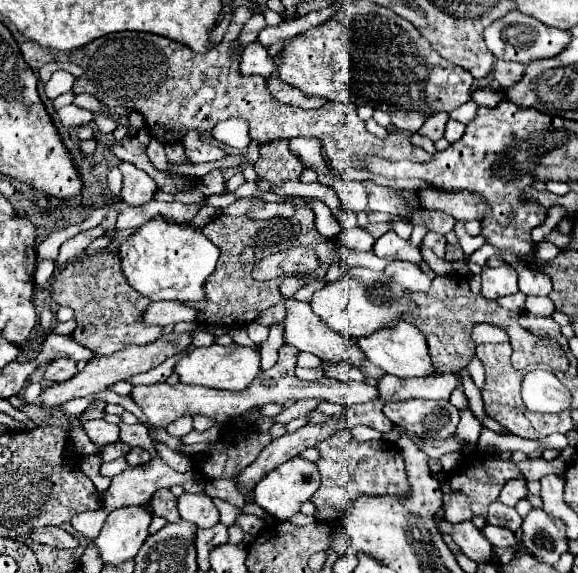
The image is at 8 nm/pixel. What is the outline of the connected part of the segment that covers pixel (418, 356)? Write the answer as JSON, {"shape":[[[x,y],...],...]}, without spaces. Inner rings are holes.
{"shape":[[[400,320],[394,330],[384,328],[384,332],[376,332],[372,336],[358,338],[356,344],[368,356],[368,360],[374,362],[378,368],[382,368],[386,374],[392,374],[392,376],[398,376],[398,378],[434,376],[436,374],[436,368],[432,366],[432,360],[430,360],[430,354],[428,354],[428,348],[426,348],[426,340],[424,340],[422,332],[418,332],[418,328],[410,322]]]}

